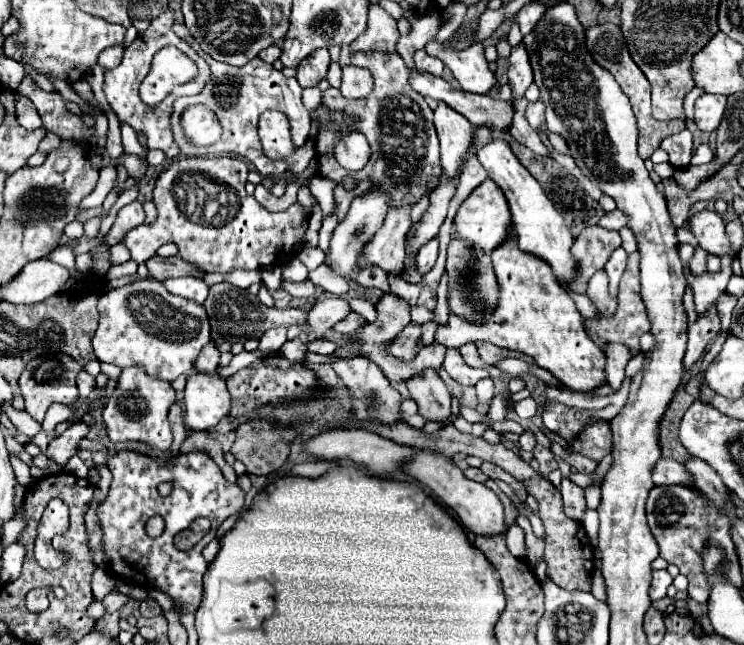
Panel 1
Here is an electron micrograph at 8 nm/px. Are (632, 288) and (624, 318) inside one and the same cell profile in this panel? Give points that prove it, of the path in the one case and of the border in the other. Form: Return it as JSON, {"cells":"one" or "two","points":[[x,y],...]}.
{"cells":"one","points":[[626,305]]}

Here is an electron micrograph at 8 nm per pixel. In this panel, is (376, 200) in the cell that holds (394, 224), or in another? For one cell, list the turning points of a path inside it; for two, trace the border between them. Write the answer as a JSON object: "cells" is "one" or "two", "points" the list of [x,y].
{"cells":"two","points":[[361,261],[363,247],[381,229],[388,210]]}

